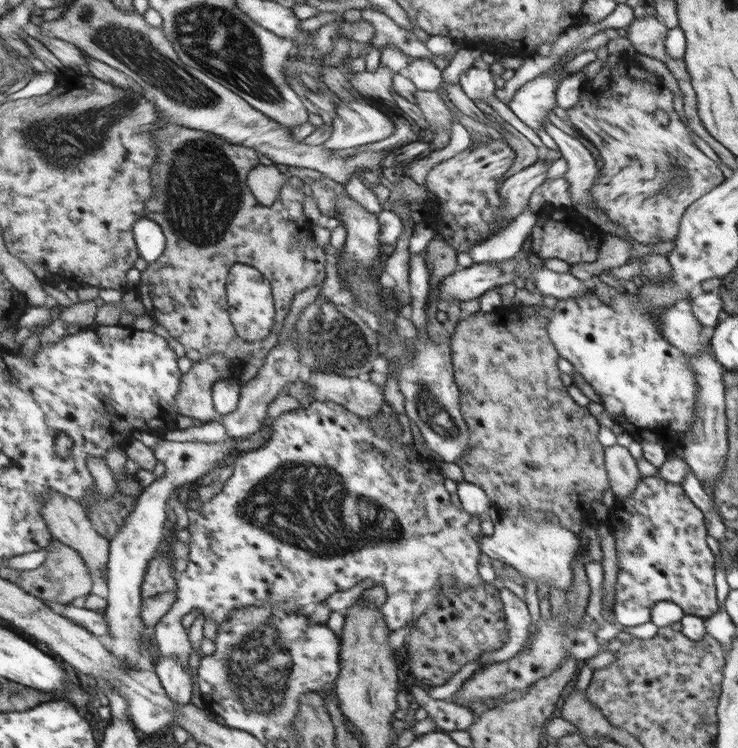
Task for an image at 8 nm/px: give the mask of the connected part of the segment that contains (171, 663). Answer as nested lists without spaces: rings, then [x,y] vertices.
[[[163,656],[153,668],[163,679],[163,685],[170,692],[170,698],[172,698],[174,703],[178,705],[192,703],[192,698],[194,698],[192,674],[186,672],[182,660]]]

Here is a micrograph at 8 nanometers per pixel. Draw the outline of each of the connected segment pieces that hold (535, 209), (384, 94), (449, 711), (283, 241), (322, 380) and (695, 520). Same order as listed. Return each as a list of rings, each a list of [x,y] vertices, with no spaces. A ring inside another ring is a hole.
[[[536,189],[530,195],[528,209],[522,215],[518,215],[503,232],[468,248],[468,253],[472,255],[474,262],[478,264],[496,262],[498,264],[498,262],[506,262],[508,258],[513,258],[518,254],[525,239],[531,234],[532,228],[538,222],[538,214],[545,204],[544,195]]]
[[[380,63],[378,68],[373,72],[363,71],[356,72],[352,76],[353,88],[365,98],[365,100],[378,101],[380,105],[395,106],[394,96],[391,91],[393,90],[392,76],[394,76],[388,66]]]
[[[415,683],[408,687],[415,698],[417,706],[422,707],[443,732],[451,730],[467,730],[475,722],[477,716],[463,706],[456,705],[450,700],[439,700],[430,697],[427,687]]]
[[[162,118],[161,130],[157,131],[160,150],[158,164],[152,170],[154,196],[146,204],[146,217],[158,222],[165,230],[167,252],[160,260],[149,265],[142,272],[138,292],[146,302],[148,314],[158,320],[186,348],[186,355],[194,362],[200,362],[216,352],[232,358],[234,365],[246,362],[263,363],[268,354],[278,347],[278,338],[284,322],[292,310],[296,294],[317,284],[326,282],[326,264],[331,258],[316,242],[314,226],[308,224],[304,214],[306,194],[301,186],[304,179],[292,177],[284,186],[281,198],[274,206],[264,206],[254,190],[250,188],[250,172],[261,165],[258,148],[232,144],[226,138],[213,133],[193,130],[171,124]],[[244,263],[259,268],[272,282],[272,294],[276,302],[276,324],[268,338],[259,341],[244,341],[228,312],[228,276],[236,264]]]
[[[312,372],[306,384],[308,392],[315,400],[340,403],[364,420],[371,420],[387,407],[384,387],[367,377],[345,378],[335,373]]]
[[[659,474],[655,476],[646,476],[638,480],[636,484],[636,490],[628,496],[628,498],[620,498],[608,512],[608,526],[615,539],[616,556],[618,558],[618,581],[616,582],[616,592],[614,592],[614,605],[613,613],[619,626],[640,626],[641,624],[651,622],[651,610],[654,609],[656,602],[662,602],[668,600],[674,602],[681,607],[683,615],[690,614],[698,616],[702,619],[706,619],[716,615],[720,610],[720,604],[718,604],[718,596],[715,588],[715,556],[708,547],[706,542],[707,526],[704,513],[692,502],[692,499],[684,492],[683,487],[680,484],[671,483],[665,481]]]

